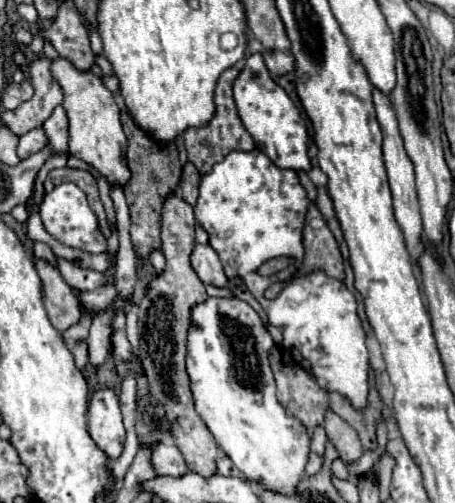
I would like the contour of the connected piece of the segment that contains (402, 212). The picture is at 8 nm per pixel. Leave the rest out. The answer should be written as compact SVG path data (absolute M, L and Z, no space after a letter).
M374 89L372 97L374 97L374 107L376 107L376 117L378 117L382 135L384 135L382 151L384 151L384 163L386 163L386 171L388 171L388 179L390 179L390 191L392 191L392 199L394 199L394 215L396 215L396 221L398 221L402 233L404 233L410 257L416 263L418 255L424 249L424 243L422 243L422 219L420 219L420 209L418 209L418 195L416 195L416 185L414 185L414 165L412 165L404 145L402 145L402 135L398 131L398 119L396 119L396 113L392 109L390 97L384 95L380 89Z

